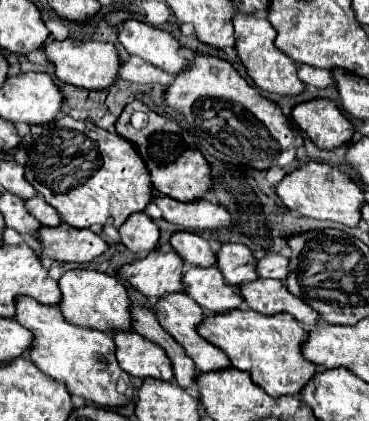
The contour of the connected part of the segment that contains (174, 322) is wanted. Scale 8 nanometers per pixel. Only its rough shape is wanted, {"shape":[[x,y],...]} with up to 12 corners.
{"shape":[[184,292],[162,296],[160,326],[200,372],[230,368],[228,356],[198,334],[204,310]]}

